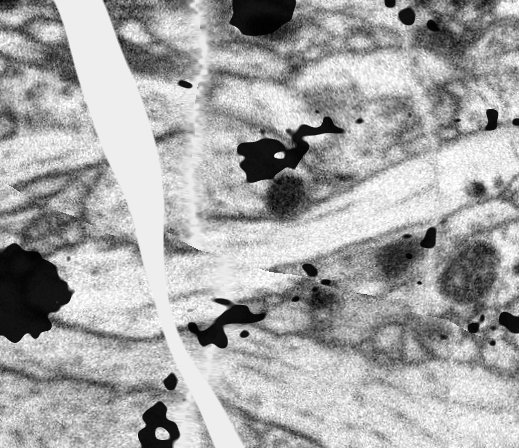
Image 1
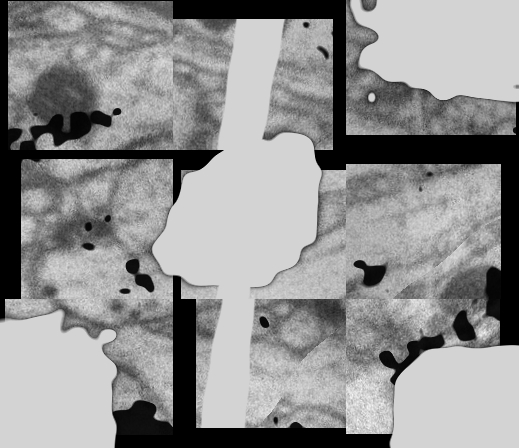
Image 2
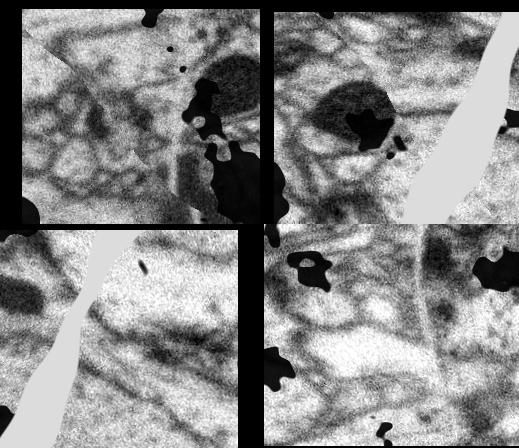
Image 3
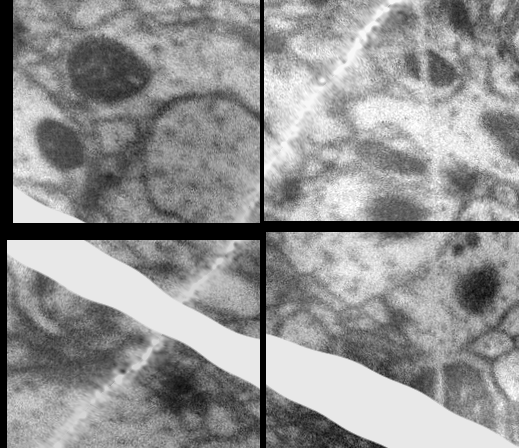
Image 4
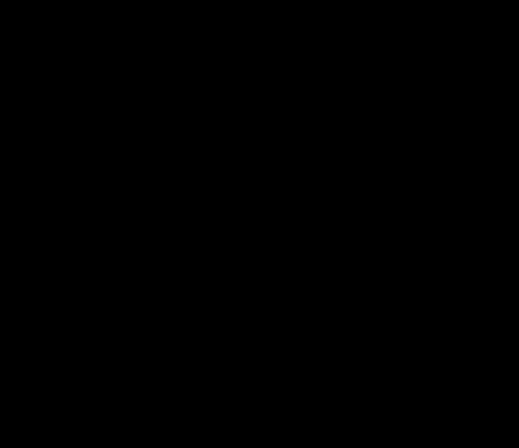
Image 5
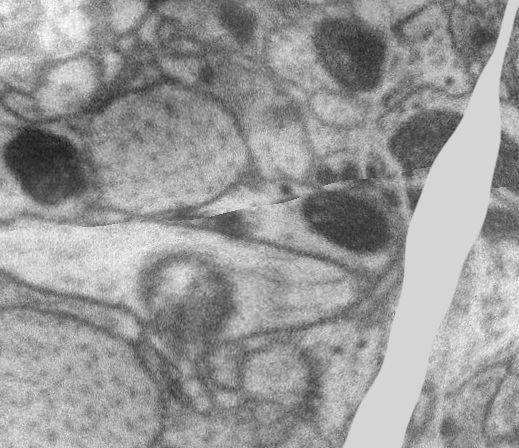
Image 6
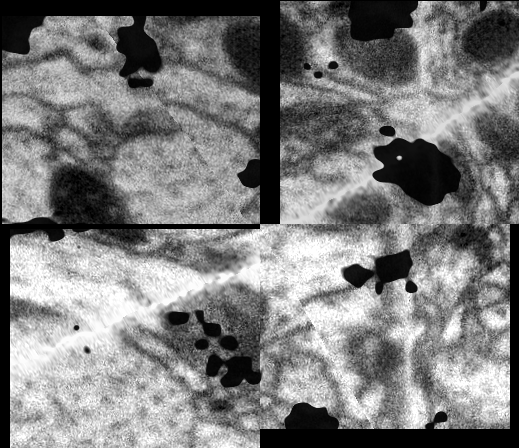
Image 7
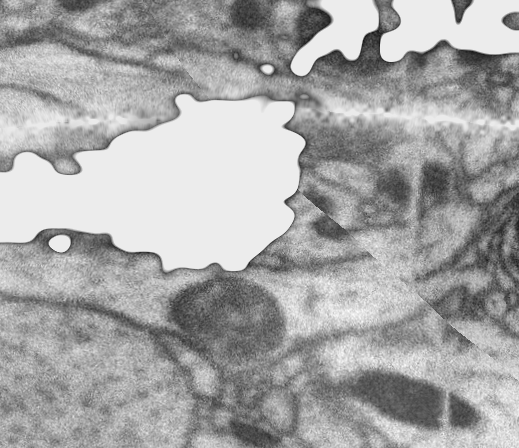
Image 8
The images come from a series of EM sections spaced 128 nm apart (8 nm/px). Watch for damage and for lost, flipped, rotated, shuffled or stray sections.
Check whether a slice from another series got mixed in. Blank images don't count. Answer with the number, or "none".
none

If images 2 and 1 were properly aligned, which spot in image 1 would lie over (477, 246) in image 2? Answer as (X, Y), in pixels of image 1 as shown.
(483, 214)

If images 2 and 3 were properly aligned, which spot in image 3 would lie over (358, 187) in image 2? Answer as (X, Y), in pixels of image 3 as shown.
(395, 381)

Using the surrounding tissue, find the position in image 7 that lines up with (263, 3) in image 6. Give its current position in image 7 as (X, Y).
(306, 24)

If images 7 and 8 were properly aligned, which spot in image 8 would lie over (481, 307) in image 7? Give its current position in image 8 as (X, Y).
(494, 323)

